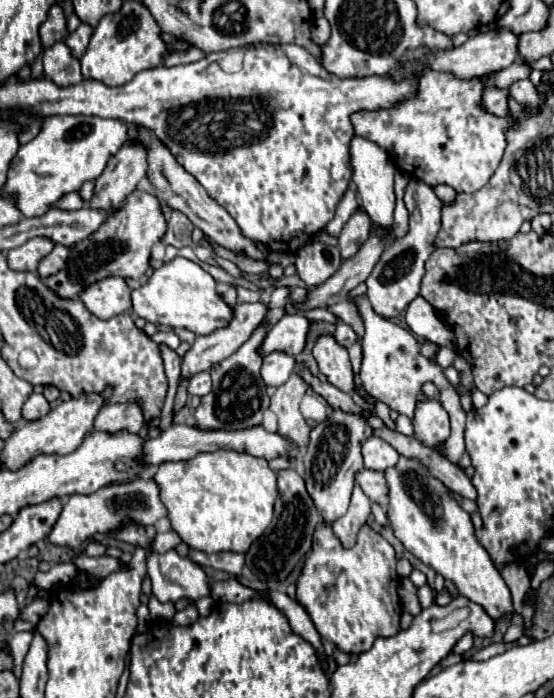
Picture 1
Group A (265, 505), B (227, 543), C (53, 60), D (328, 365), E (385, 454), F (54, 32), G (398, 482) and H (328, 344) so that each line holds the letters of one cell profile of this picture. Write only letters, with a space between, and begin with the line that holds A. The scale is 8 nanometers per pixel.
A B
C
D H
E
F
G

